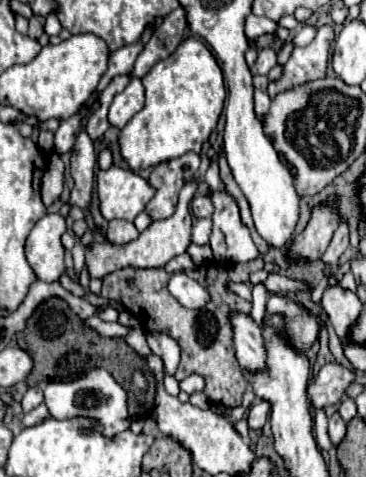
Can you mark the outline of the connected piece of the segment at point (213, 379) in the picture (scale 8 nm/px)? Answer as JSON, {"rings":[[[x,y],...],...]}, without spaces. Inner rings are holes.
{"rings":[[[256,257],[254,261],[248,263],[234,263],[234,265],[200,265],[196,269],[190,269],[188,275],[194,277],[198,283],[206,285],[210,293],[210,303],[206,305],[206,311],[190,311],[182,307],[166,289],[170,273],[164,269],[134,269],[134,267],[124,267],[108,273],[102,281],[102,291],[100,297],[112,299],[120,305],[124,305],[144,329],[148,331],[160,331],[170,337],[174,337],[182,349],[182,361],[176,371],[176,379],[182,381],[184,377],[198,373],[204,377],[206,387],[204,393],[208,395],[210,403],[214,405],[224,405],[224,407],[236,407],[242,403],[242,395],[248,387],[246,377],[236,361],[234,355],[234,329],[230,323],[230,317],[234,313],[244,313],[248,315],[252,309],[252,303],[244,301],[236,293],[228,289],[228,283],[244,283],[248,281],[248,275],[252,271],[264,269],[262,257]],[[126,277],[132,277],[132,285],[126,285]]]}

